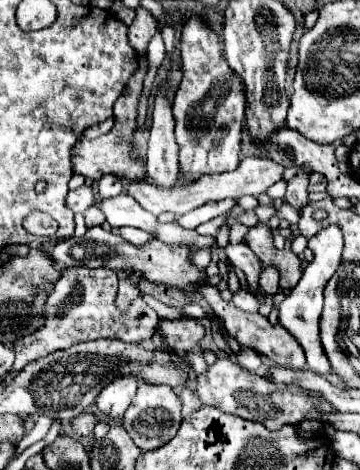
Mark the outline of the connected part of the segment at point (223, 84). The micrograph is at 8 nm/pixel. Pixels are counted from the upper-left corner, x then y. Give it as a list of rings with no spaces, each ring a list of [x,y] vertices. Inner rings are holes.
[[[191,16],[187,22],[183,22],[181,52],[183,52],[183,80],[181,88],[177,88],[173,98],[173,116],[175,116],[175,140],[179,144],[179,164],[185,174],[185,180],[191,182],[201,174],[217,174],[237,168],[241,134],[245,124],[245,90],[241,90],[241,80],[237,78],[237,74],[229,70],[229,64],[221,54],[217,34],[207,26],[203,18]]]

